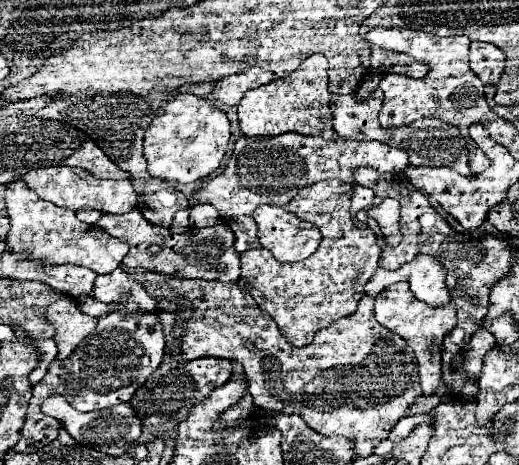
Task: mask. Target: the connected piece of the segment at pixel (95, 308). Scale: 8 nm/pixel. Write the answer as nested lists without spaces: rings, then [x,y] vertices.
[[[89,296],[89,298],[83,298],[81,304],[79,304],[81,312],[83,312],[83,314],[89,314],[89,316],[107,314],[107,312],[111,312],[115,306],[117,306],[117,304],[103,304],[103,302],[97,302],[97,300],[93,300],[91,296]]]

